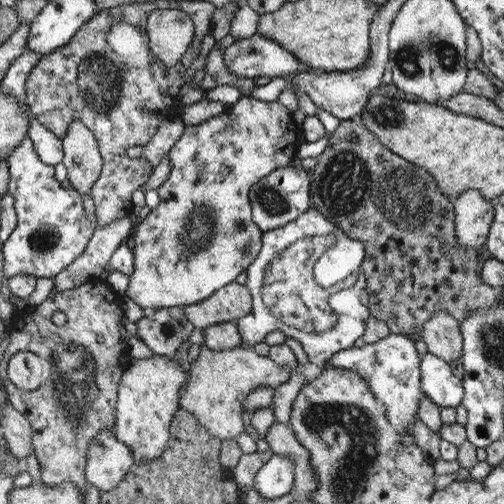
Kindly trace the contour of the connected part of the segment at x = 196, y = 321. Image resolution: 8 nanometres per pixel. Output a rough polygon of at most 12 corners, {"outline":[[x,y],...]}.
{"outline":[[227,284],[207,300],[181,308],[195,328],[251,314],[245,284]]}

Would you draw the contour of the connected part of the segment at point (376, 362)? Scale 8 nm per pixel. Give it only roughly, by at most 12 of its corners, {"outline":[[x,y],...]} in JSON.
{"outline":[[403,334],[337,352],[401,436],[419,420],[421,372]]}

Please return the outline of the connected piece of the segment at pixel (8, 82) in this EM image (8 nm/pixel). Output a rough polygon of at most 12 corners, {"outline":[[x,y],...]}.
{"outline":[[27,50],[1,80],[7,92],[25,102],[25,82],[41,54]]}

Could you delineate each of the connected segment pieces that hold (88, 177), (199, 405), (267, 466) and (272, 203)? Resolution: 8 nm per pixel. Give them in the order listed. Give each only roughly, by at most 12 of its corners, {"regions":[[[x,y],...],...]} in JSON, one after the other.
{"regions":[[[71,122],[63,142],[69,188],[91,198],[103,158],[91,130]],[[201,346],[181,410],[217,442],[245,426],[241,404],[289,380],[253,346]],[[273,452],[253,486],[275,500],[291,492],[293,458]],[[275,168],[247,198],[263,234],[311,208],[311,172]]]}

